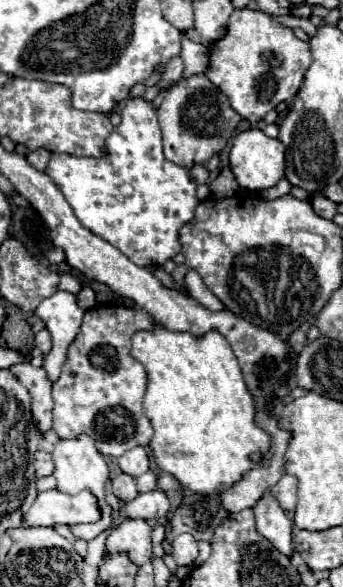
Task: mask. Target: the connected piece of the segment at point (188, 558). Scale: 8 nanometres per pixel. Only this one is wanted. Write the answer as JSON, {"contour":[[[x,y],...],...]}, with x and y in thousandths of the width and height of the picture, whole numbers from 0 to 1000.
{"contour":[[[531,908],[501,922],[501,949],[519,963],[560,963],[577,945],[577,925],[554,908]]]}

